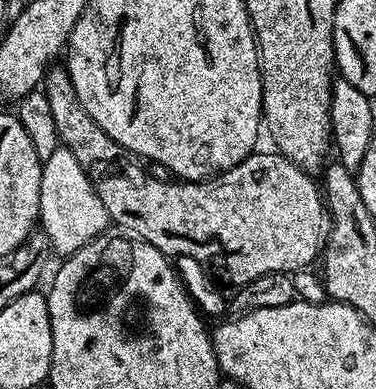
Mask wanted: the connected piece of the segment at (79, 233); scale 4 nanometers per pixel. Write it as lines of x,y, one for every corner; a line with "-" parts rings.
58,146
54,154
42,162
40,175
39,225
52,252
59,253
61,257
69,256
106,232
110,223
109,212
79,161
65,146

